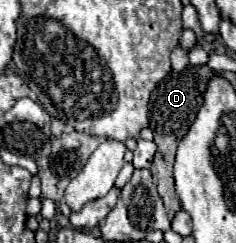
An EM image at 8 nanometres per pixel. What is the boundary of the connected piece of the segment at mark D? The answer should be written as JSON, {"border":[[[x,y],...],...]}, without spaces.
{"border":[[[188,65],[180,73],[172,71],[156,87],[156,91],[152,93],[152,99],[150,99],[150,121],[152,121],[152,127],[154,127],[154,143],[158,145],[158,151],[154,155],[154,163],[152,163],[150,171],[152,171],[154,183],[158,187],[158,193],[164,199],[164,207],[168,211],[168,217],[174,217],[174,213],[180,211],[180,199],[174,191],[174,179],[172,179],[172,165],[174,165],[176,145],[178,145],[180,137],[184,137],[188,127],[192,125],[192,119],[196,117],[196,111],[200,109],[206,83],[212,75],[214,75],[214,71],[210,67],[192,67],[192,65]]]}

